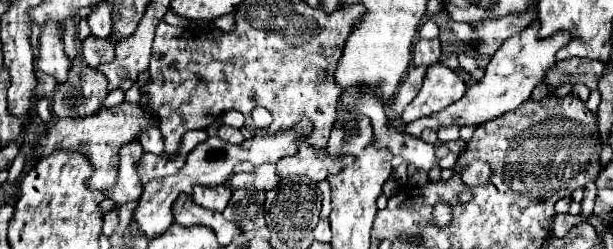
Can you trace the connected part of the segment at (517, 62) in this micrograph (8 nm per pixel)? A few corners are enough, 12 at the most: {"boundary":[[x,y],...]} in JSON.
{"boundary":[[535,22],[505,40],[459,102],[407,124],[481,126],[515,110],[555,66],[567,34]]}

